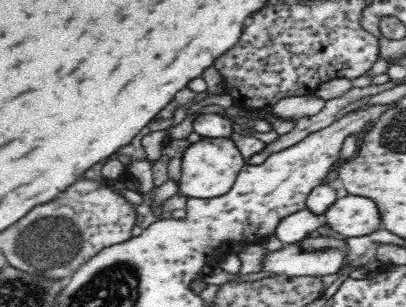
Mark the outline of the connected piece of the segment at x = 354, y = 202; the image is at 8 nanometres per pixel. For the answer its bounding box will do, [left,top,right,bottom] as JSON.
[322,193,382,239]

